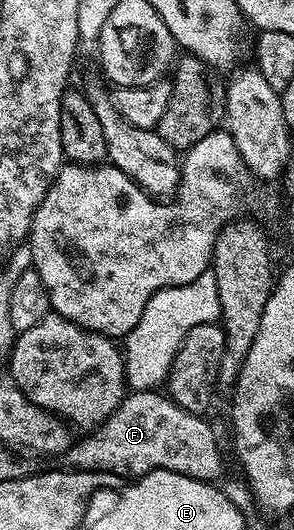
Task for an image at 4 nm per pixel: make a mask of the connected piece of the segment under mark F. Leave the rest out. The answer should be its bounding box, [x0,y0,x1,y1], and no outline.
[62,390,224,483]

